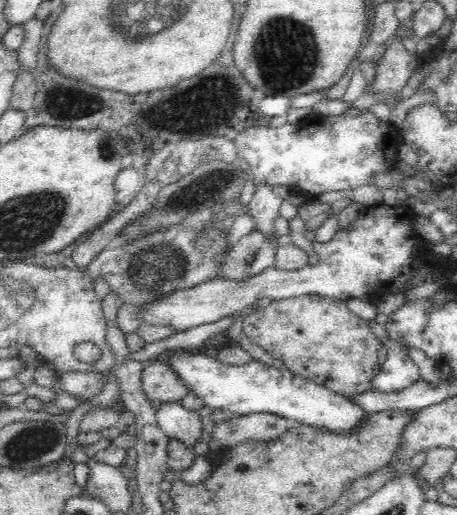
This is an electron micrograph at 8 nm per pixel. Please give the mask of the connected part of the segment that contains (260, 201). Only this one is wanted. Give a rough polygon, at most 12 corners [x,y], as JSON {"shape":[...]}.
{"shape":[[256,183],[248,205],[255,224],[275,249],[292,243],[274,229],[283,198]]}

